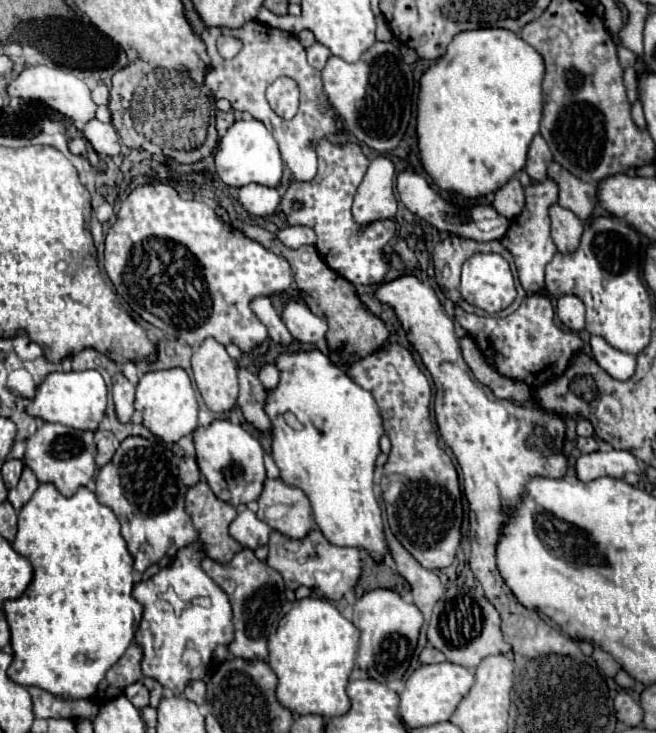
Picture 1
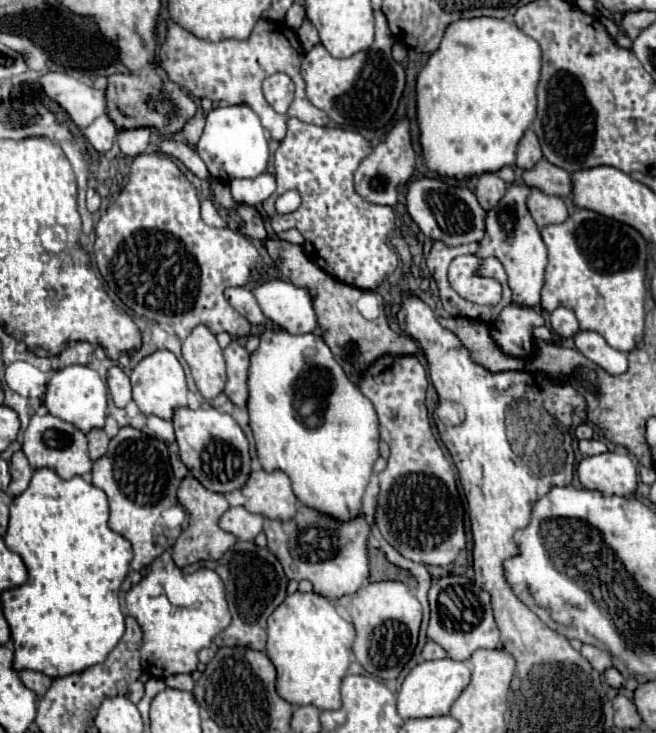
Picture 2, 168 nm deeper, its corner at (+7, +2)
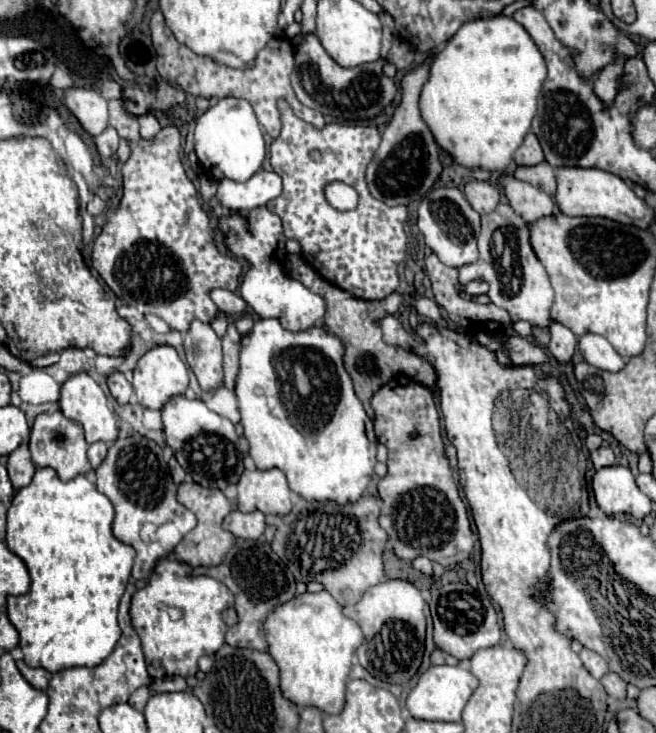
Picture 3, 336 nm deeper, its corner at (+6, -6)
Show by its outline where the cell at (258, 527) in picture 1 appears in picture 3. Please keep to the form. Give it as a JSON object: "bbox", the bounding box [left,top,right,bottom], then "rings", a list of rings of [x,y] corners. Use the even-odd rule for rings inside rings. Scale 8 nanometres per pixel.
{"bbox":[223,511,265,539],"rings":[[[231,511],[223,521],[223,529],[231,531],[239,539],[259,539],[265,531],[265,515],[261,511]]]}

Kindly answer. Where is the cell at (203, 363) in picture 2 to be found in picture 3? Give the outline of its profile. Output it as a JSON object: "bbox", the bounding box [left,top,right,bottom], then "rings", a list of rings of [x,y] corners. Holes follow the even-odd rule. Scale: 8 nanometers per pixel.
{"bbox":[185,321,223,391],"rings":[[[193,321],[185,333],[185,355],[203,391],[223,385],[223,353],[221,339],[209,323]]]}

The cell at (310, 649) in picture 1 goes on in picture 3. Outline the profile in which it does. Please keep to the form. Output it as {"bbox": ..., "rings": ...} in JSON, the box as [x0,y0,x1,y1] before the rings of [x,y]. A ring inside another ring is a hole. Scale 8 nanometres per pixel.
{"bbox":[265,591,363,715],"rings":[[[327,591],[295,595],[291,601],[283,603],[283,607],[277,607],[267,617],[265,637],[269,643],[269,655],[281,669],[281,691],[285,699],[295,703],[297,707],[317,707],[327,715],[337,715],[343,711],[345,685],[351,673],[355,649],[363,641],[363,631],[359,631],[359,625],[355,621],[347,619],[341,613],[341,605],[335,603],[335,599],[327,595]]]}

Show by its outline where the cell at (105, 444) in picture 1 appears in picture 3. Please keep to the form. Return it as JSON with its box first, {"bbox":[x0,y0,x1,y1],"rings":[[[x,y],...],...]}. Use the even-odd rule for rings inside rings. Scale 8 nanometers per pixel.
{"bbox":[87,441,107,469],"rings":[[[97,441],[97,443],[89,445],[87,457],[89,457],[89,463],[93,465],[93,469],[97,469],[101,465],[101,461],[105,459],[105,455],[107,455],[107,445],[103,441]]]}

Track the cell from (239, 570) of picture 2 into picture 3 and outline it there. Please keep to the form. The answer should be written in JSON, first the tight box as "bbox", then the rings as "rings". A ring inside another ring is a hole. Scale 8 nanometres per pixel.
{"bbox":[191,539,295,651],"rings":[[[239,539],[237,545],[227,553],[221,565],[217,567],[197,567],[191,571],[193,577],[207,575],[213,579],[219,579],[223,585],[229,587],[229,591],[235,595],[235,611],[239,621],[227,629],[225,643],[231,647],[247,647],[257,651],[267,651],[267,641],[263,633],[263,621],[275,611],[277,605],[283,601],[289,601],[295,597],[295,579],[291,571],[287,571],[287,565],[271,551],[269,543],[259,541],[245,541]]]}

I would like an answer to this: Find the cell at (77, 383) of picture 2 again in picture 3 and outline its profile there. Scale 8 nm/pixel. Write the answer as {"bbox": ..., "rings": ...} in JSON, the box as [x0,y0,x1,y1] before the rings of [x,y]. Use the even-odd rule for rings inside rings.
{"bbox":[59,373,119,443],"rings":[[[87,373],[71,375],[71,377],[61,385],[59,407],[61,407],[61,411],[63,411],[63,415],[65,415],[67,419],[73,419],[73,421],[77,421],[77,423],[83,425],[87,443],[95,443],[95,441],[111,443],[111,441],[117,439],[119,427],[117,427],[115,413],[107,407],[107,397],[105,397],[103,389],[101,389]]]}

